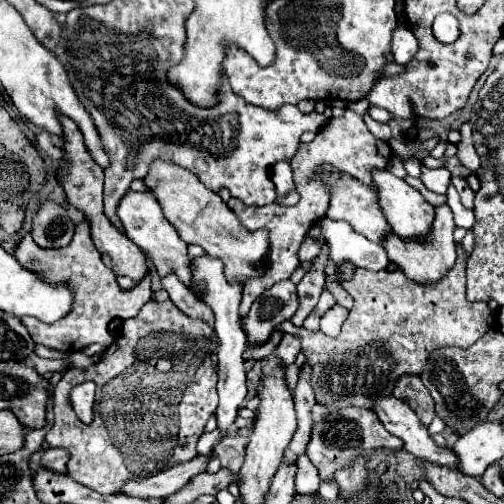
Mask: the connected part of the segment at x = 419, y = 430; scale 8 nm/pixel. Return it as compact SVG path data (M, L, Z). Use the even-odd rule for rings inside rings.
M381 396L373 400L371 412L381 418L381 424L397 438L403 440L403 450L409 454L423 458L427 462L437 462L441 466L455 468L457 466L457 456L453 450L443 450L439 448L423 422L417 418L417 414L409 408L407 402L401 402L399 398L393 396Z

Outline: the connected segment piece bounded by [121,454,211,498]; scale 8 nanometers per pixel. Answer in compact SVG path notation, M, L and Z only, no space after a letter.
M197 456L191 462L173 466L161 474L149 476L149 478L139 478L135 482L125 482L121 494L133 496L133 498L167 498L175 494L181 486L189 482L191 476L203 472L207 468L211 456Z

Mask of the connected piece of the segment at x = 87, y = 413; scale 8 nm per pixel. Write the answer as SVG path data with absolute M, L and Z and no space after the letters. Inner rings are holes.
M83 382L73 388L71 392L71 404L77 414L77 418L83 424L91 424L93 420L93 404L95 404L95 384L93 382Z

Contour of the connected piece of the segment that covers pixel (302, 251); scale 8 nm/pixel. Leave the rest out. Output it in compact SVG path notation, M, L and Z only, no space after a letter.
M309 236L303 240L303 246L299 248L299 262L309 262L309 260L313 260L315 256L319 254L319 244L317 242L313 242Z

